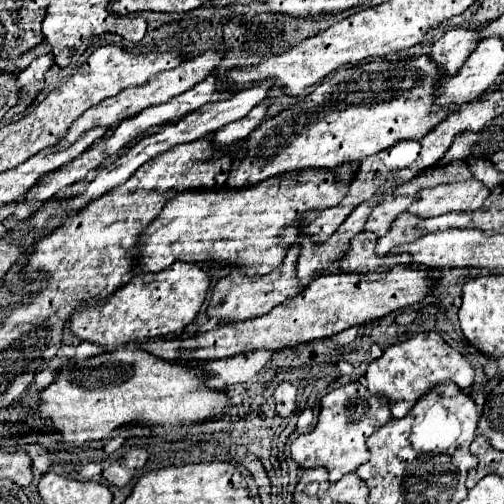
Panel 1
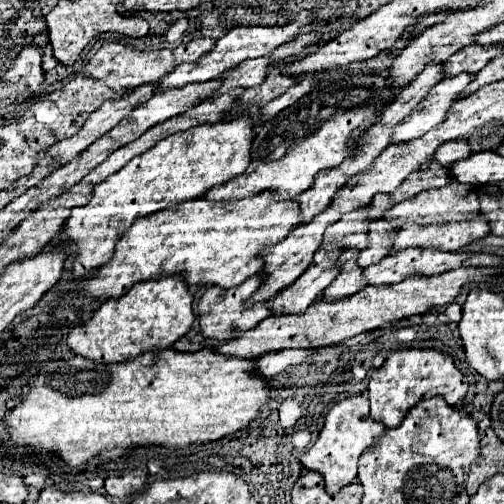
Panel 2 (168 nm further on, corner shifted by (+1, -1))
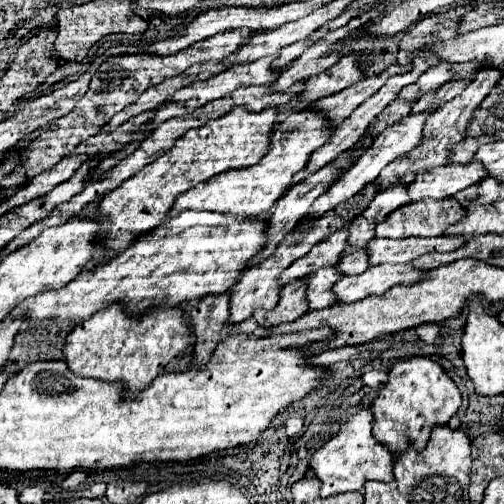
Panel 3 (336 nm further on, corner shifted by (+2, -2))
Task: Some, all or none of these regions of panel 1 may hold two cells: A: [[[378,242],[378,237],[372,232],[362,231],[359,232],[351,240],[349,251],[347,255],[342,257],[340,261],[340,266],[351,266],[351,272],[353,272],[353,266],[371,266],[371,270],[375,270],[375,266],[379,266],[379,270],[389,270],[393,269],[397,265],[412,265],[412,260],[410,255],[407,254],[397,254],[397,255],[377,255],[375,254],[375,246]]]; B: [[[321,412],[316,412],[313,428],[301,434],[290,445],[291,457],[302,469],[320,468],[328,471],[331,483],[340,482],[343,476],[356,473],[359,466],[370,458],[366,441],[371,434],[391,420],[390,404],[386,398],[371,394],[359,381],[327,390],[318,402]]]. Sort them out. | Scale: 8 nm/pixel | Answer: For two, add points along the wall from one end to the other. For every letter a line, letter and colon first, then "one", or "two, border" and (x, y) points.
A: one
B: one

